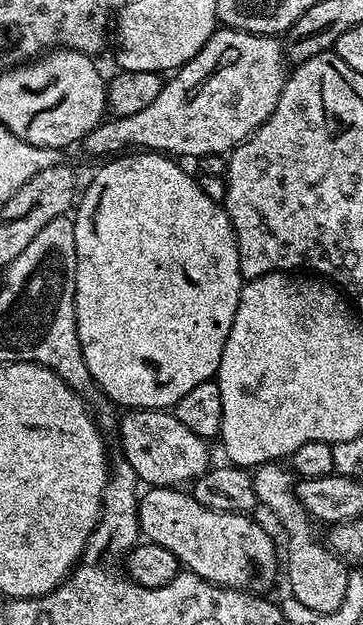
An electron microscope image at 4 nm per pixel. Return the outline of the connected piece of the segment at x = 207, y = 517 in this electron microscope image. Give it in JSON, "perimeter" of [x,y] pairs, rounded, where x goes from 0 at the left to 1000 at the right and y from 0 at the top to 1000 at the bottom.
{"perimeter":[[[408,779],[383,797],[383,850],[413,869],[455,874],[512,914],[565,925],[581,934],[609,941],[650,941],[658,947],[689,944],[702,950],[736,950],[758,934],[758,920],[774,915],[774,890],[758,885],[758,870],[747,858],[689,824],[667,819],[612,819],[576,816],[537,800],[534,792],[510,789],[490,779]]]}

